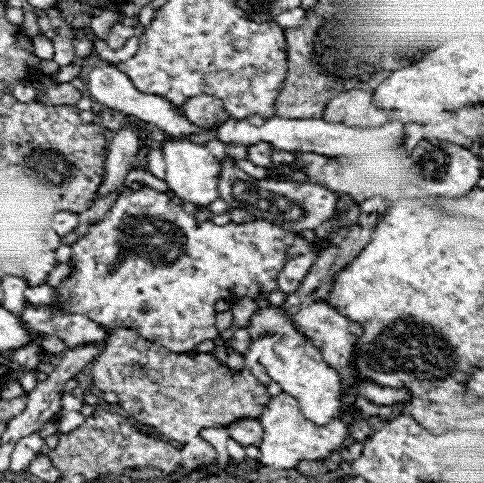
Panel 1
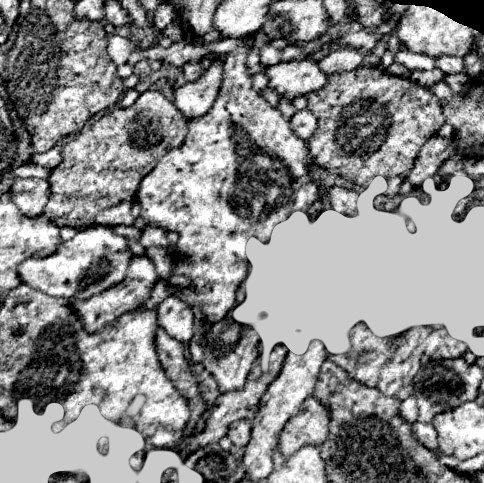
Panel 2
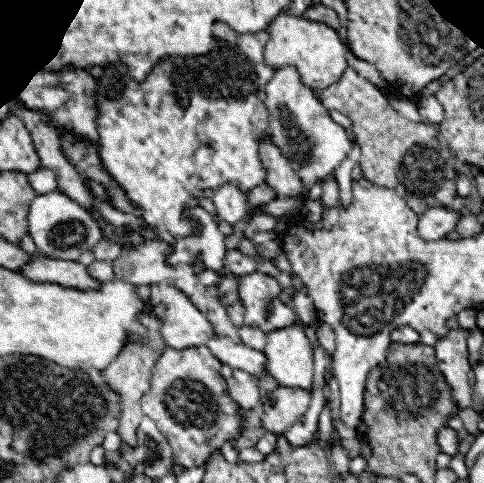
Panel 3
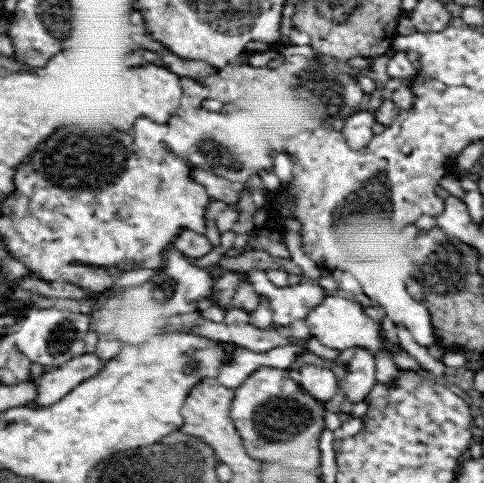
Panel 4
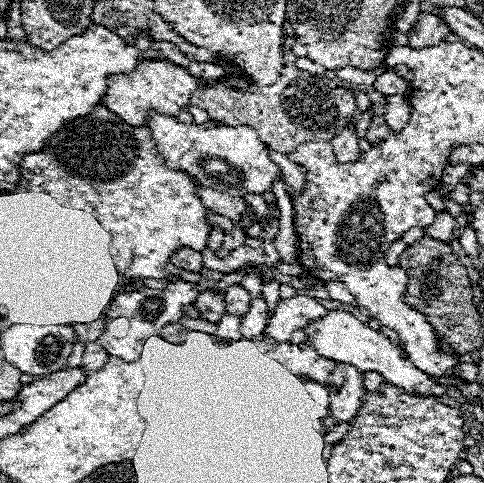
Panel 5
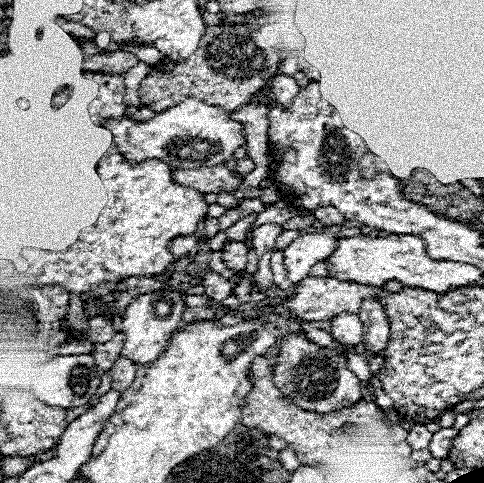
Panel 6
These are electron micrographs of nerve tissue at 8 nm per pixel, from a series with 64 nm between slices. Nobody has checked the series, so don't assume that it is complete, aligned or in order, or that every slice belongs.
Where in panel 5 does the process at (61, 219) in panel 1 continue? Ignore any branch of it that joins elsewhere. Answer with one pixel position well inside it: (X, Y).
(394, 252)

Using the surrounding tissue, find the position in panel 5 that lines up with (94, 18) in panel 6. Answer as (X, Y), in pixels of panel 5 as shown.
(190, 19)

